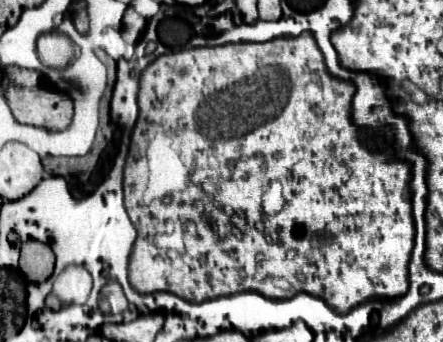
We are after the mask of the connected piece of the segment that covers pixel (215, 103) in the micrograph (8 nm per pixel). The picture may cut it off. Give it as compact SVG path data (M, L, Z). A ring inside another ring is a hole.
M309 31L265 43L195 47L157 57L141 73L139 119L125 163L125 209L137 229L137 239L129 257L131 287L141 295L169 291L191 303L203 303L241 291L259 291L263 297L271 299L291 299L297 293L309 293L323 299L337 313L347 313L369 299L403 297L409 289L407 263L415 241L409 193L411 165L399 161L391 145L377 153L371 151L371 137L363 139L363 129L351 119L355 91L351 81L333 79L329 75L323 53ZM165 121L181 121L181 129L187 129L187 139L181 139L181 159L189 159L189 163L197 167L197 171L193 171L197 179L191 179L185 191L173 193L173 199L153 201L145 207L145 151L159 125ZM273 179L281 181L289 207L275 217L261 215L259 231L259 195L263 195L267 183ZM223 183L241 183L247 199L253 195L253 201L249 199L251 215L245 217L245 221L237 215L237 209L229 205L231 201L225 195L227 189ZM177 219L181 219L181 223L175 227ZM187 221L197 225L197 237L185 231L183 225ZM287 251L295 251L295 257L287 259ZM297 273L303 273L305 281L299 281ZM277 279L285 279L289 289L277 285Z

